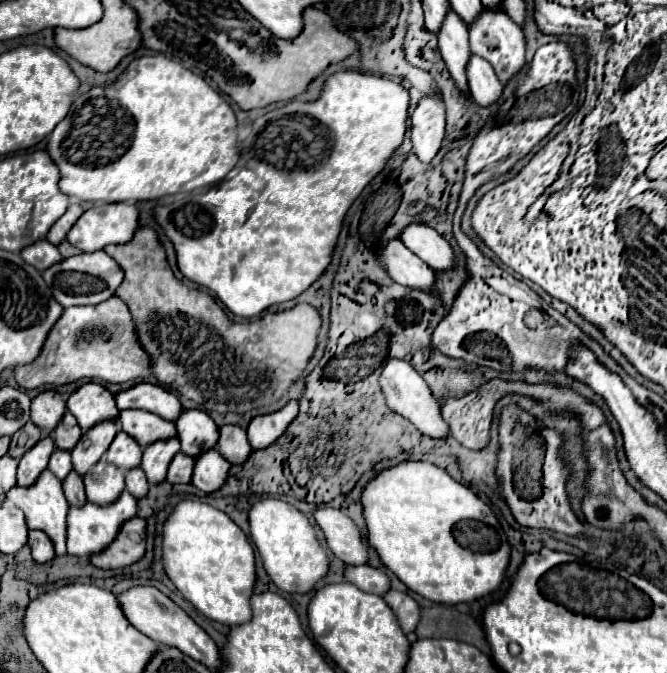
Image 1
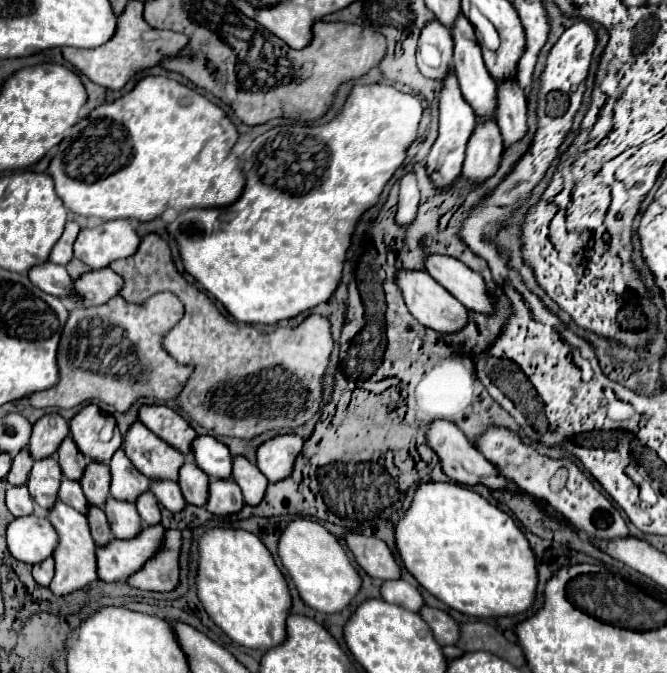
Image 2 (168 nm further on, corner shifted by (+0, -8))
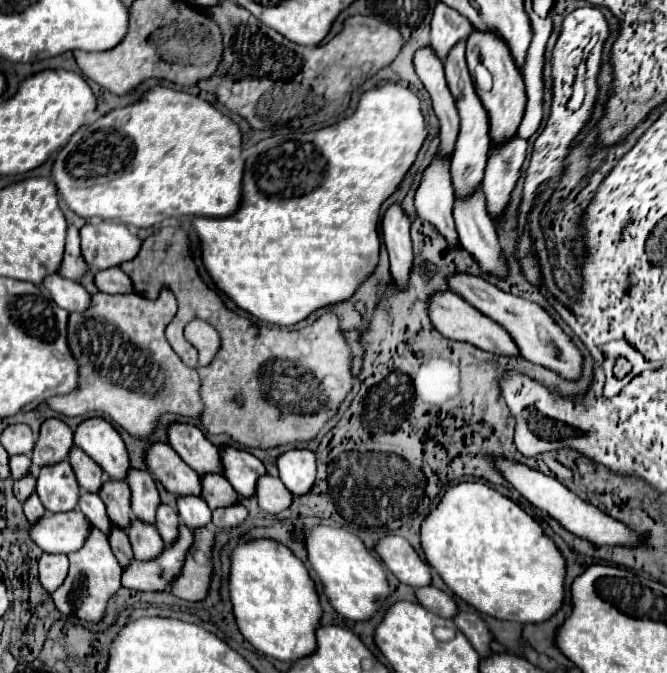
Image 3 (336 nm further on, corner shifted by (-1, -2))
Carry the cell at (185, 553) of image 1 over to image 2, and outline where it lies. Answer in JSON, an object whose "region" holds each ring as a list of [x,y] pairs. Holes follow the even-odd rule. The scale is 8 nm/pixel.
{"region":[[[212,526],[198,540],[198,552],[196,594],[214,624],[246,648],[268,650],[280,644],[286,636],[284,614],[290,610],[290,594],[280,568],[260,538],[240,528]]]}

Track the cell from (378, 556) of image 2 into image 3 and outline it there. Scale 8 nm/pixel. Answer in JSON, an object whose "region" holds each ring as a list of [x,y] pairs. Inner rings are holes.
{"region":[[[387,536],[379,540],[375,550],[385,566],[399,578],[399,582],[411,588],[423,588],[431,584],[431,566],[403,536]]]}

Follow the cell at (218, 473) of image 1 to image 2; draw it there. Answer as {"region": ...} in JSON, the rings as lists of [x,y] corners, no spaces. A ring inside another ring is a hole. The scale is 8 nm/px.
{"region":[[[210,480],[210,498],[206,502],[208,512],[226,516],[238,512],[242,506],[242,492],[234,480]]]}

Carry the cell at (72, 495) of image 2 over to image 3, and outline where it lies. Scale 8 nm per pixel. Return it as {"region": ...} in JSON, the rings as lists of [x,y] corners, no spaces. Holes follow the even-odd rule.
{"region":[[[81,492],[79,498],[79,510],[91,520],[91,524],[95,528],[99,528],[103,534],[111,534],[111,520],[107,516],[105,504],[99,498],[99,494],[91,494],[91,492]]]}

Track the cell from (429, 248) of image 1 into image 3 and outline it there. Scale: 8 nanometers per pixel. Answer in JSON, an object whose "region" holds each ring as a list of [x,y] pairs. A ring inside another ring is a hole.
{"region":[[[457,274],[449,278],[451,288],[463,296],[467,302],[471,302],[477,310],[487,314],[491,320],[499,322],[517,342],[523,358],[527,358],[533,364],[541,364],[543,368],[559,374],[565,380],[579,380],[583,372],[583,354],[579,348],[573,344],[573,340],[559,328],[559,324],[549,316],[545,308],[541,308],[535,302],[529,302],[525,298],[507,294],[499,290],[495,284],[481,276],[471,276],[471,274]]]}

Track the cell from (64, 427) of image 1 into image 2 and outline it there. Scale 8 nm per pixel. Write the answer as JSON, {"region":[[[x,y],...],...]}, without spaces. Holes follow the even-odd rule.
{"region":[[[66,436],[66,440],[62,440],[60,448],[58,448],[58,464],[62,468],[62,474],[70,480],[80,480],[88,460],[84,460],[82,452],[78,452],[78,446],[74,444],[74,440],[70,436]]]}

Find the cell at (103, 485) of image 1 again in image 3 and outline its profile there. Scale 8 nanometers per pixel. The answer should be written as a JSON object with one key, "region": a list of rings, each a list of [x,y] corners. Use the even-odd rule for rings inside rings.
{"region":[[[133,518],[131,526],[127,528],[127,536],[131,540],[135,558],[139,558],[139,562],[147,562],[147,558],[155,558],[155,554],[159,554],[159,550],[163,550],[165,542],[163,538],[159,538],[159,532],[155,530],[155,526],[145,524],[137,518]]]}

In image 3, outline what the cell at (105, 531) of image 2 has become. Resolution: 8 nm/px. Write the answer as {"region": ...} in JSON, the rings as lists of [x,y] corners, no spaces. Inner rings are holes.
{"region":[[[113,524],[109,542],[111,542],[111,550],[113,550],[117,562],[119,562],[121,566],[127,566],[127,562],[131,562],[131,558],[133,558],[133,550],[131,550],[131,544],[129,544],[127,534]]]}

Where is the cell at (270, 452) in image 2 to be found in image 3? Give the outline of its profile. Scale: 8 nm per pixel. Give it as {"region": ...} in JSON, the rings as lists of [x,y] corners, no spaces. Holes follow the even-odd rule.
{"region":[[[289,450],[277,458],[281,482],[297,496],[303,496],[315,484],[317,460],[309,450]]]}

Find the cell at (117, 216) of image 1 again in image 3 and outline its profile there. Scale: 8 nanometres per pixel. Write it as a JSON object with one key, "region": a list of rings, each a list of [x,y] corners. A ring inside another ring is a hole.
{"region":[[[99,222],[81,228],[81,250],[87,264],[95,270],[119,266],[139,254],[141,240],[125,224]]]}

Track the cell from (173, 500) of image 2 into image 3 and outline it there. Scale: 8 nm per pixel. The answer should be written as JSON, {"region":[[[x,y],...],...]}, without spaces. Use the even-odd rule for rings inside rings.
{"region":[[[181,496],[181,498],[177,498],[177,506],[179,506],[179,518],[191,530],[203,528],[211,522],[211,510],[203,498]]]}

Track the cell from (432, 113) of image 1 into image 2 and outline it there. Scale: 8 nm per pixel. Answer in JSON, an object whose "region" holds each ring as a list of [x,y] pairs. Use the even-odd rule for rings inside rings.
{"region":[[[410,170],[400,182],[400,202],[396,212],[396,224],[400,226],[410,224],[410,220],[416,216],[418,204],[420,204],[420,188],[416,180],[416,172]]]}

